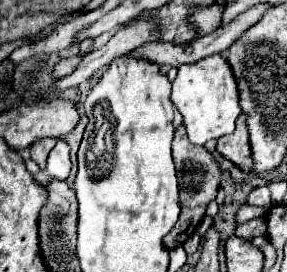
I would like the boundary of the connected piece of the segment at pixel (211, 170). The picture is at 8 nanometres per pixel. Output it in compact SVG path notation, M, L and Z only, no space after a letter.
M181 124L175 130L175 138L173 138L173 160L175 160L175 168L177 168L177 176L179 176L179 186L181 186L181 216L179 222L173 226L173 230L165 236L163 244L171 250L175 246L181 246L199 226L199 222L205 216L207 204L211 200L215 200L217 190L219 190L219 180L221 180L221 170L219 164L213 160L211 152L205 146L197 146L191 144L185 132L185 126Z

